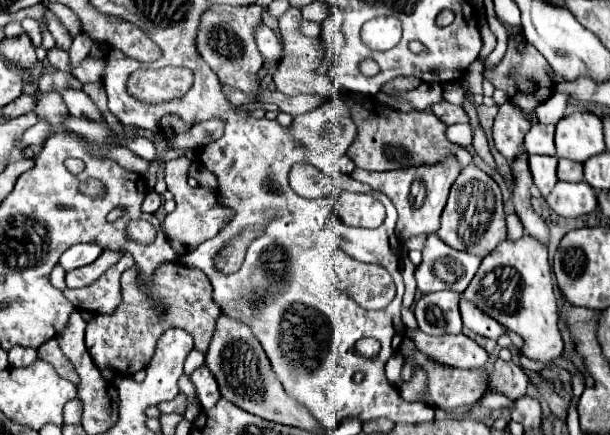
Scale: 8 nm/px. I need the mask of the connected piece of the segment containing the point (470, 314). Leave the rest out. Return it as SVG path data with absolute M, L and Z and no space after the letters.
M461 296L461 300L459 300L459 308L461 308L463 324L465 324L469 330L473 330L473 332L477 332L477 334L481 334L481 336L493 338L493 340L497 340L497 338L505 332L505 328L499 326L499 322L495 322L495 320L493 320L491 316L487 316L487 314L483 314L473 302L465 300L463 296Z

